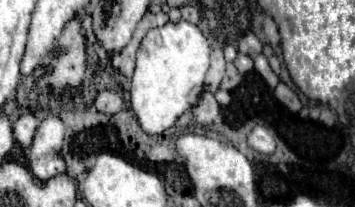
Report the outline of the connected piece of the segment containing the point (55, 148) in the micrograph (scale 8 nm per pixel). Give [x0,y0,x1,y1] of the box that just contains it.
[28,112,66,182]

